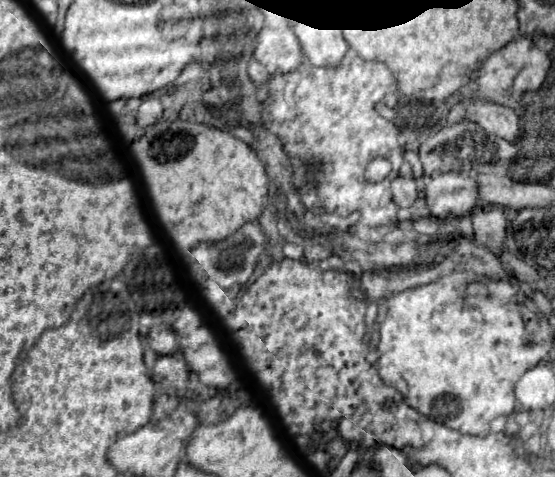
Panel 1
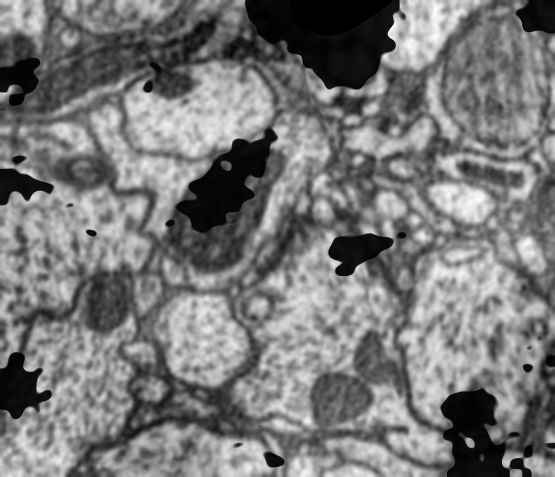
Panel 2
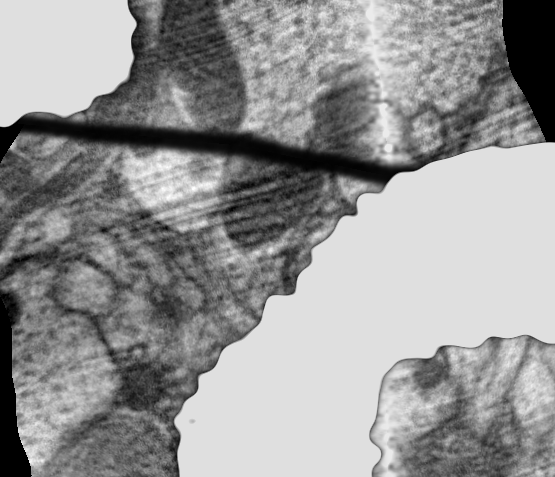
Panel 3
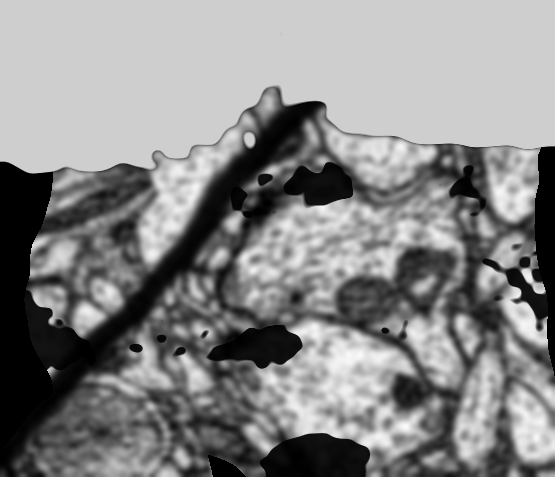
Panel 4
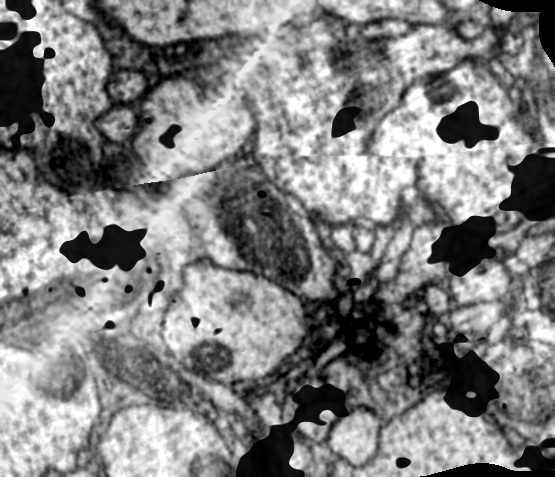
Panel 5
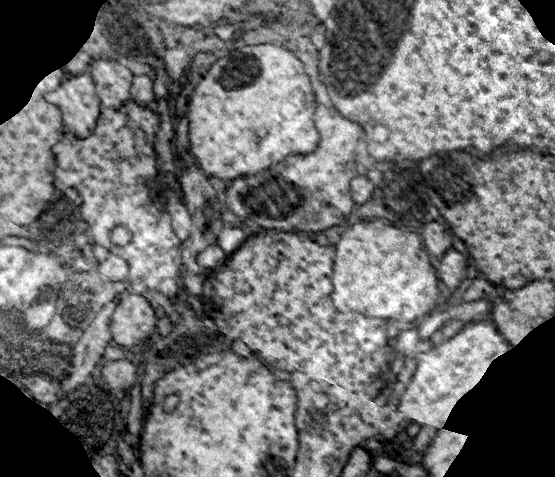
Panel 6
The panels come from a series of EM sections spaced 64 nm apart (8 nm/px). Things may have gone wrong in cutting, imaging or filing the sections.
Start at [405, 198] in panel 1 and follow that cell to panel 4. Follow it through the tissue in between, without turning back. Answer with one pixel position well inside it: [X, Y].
[172, 362]

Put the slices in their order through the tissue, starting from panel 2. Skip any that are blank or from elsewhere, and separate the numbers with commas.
2, 4, 3, 5, 6, 1

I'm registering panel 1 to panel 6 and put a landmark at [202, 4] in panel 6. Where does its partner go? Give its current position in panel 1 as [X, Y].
[151, 66]

